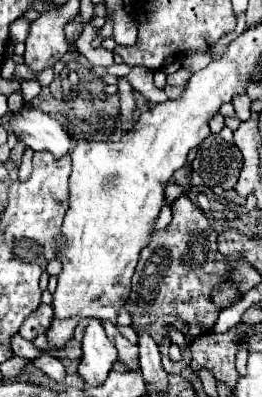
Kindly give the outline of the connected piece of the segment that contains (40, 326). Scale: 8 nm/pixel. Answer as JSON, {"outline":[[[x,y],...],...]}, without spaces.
{"outline":[[[41,303],[37,307],[37,311],[33,311],[33,315],[29,315],[29,319],[25,319],[25,323],[21,325],[19,335],[23,339],[33,341],[39,333],[47,333],[51,321],[53,321],[53,307],[47,305],[47,303]]]}

